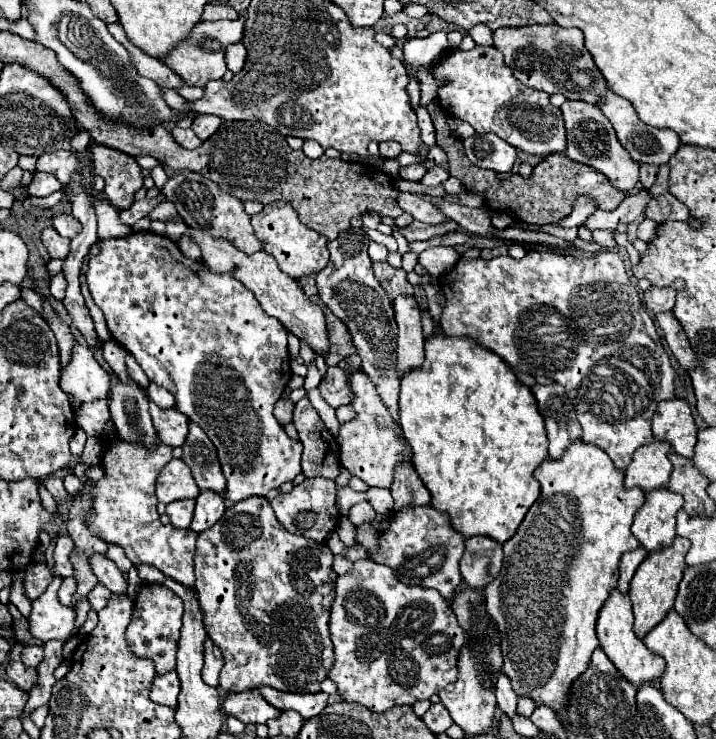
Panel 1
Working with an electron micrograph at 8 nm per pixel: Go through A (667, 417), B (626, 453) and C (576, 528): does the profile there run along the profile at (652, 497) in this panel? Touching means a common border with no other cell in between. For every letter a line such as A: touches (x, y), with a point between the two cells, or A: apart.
A: apart
B: apart
C: touches (633, 521)

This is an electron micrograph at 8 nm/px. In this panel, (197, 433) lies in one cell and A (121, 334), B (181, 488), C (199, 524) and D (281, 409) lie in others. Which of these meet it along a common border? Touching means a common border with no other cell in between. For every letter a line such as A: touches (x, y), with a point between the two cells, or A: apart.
A: touches (216, 452)
B: touches (191, 473)
C: touches (213, 490)
D: apart

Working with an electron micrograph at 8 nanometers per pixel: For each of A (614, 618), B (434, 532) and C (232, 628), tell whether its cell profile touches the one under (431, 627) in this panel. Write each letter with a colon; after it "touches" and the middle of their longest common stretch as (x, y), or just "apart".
A: apart
B: touches (405, 582)
C: touches (329, 628)

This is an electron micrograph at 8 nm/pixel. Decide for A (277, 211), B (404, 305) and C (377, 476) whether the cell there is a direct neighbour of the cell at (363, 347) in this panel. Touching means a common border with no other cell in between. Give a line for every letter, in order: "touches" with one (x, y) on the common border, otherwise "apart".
A: touches (329, 257)
B: touches (396, 338)
C: touches (378, 391)

